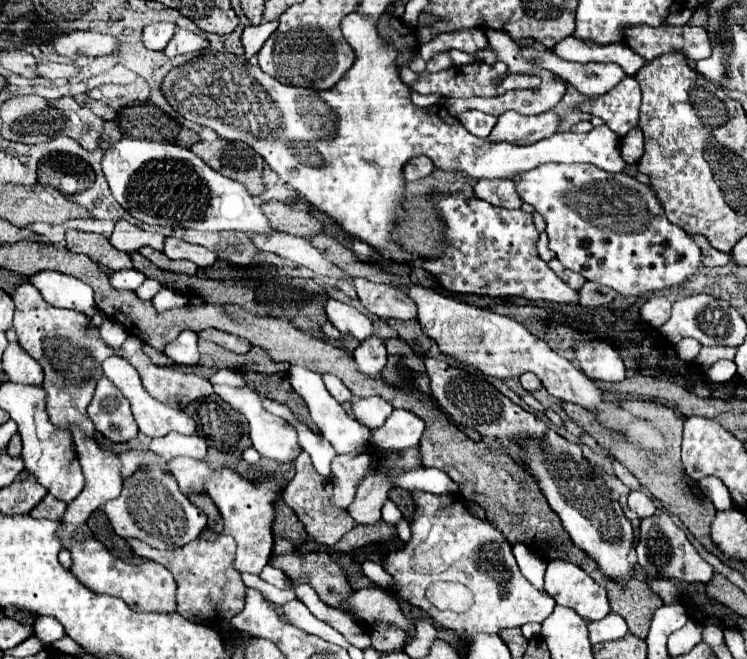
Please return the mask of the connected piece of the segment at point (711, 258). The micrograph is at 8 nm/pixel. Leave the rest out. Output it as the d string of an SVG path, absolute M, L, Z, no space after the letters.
M693 236L693 238L695 238L695 242L701 248L701 262L703 262L703 266L725 266L725 264L731 262L731 256L725 254L725 252L715 250L705 236Z

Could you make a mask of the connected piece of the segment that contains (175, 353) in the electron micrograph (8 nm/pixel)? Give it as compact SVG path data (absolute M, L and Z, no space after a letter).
M183 330L177 340L173 340L167 348L165 354L175 362L183 366L197 366L199 364L199 350L197 350L197 334L191 330Z

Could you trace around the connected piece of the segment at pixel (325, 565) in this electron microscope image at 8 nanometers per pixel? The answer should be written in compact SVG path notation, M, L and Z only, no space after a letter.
M297 550L291 556L273 556L271 566L283 570L291 580L311 584L317 596L337 608L345 608L343 600L351 592L345 574L325 552L299 554Z

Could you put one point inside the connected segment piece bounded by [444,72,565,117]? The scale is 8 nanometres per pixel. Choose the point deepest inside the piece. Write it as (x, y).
(523, 101)

